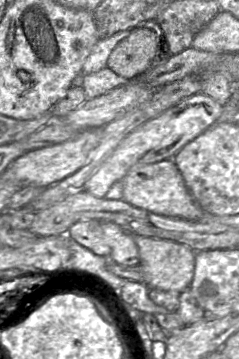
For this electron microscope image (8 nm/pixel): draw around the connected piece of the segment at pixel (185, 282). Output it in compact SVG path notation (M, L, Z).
M122 228L135 241L140 255L140 265L144 269L144 284L149 289L181 293L188 289L195 272L195 251L189 246L171 240L154 239L131 233Z

